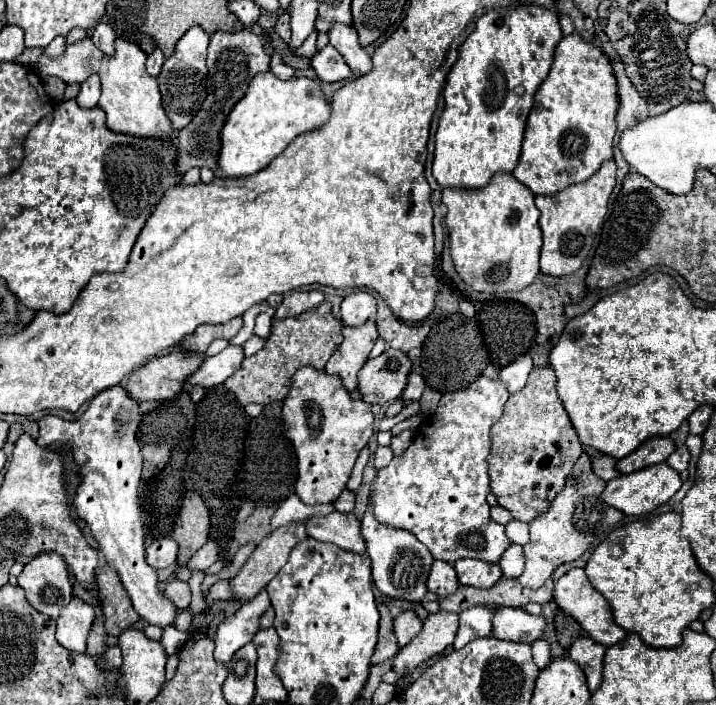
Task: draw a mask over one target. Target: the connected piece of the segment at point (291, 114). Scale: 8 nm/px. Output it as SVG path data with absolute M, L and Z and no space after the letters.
M271 71L257 73L247 87L241 101L235 103L221 129L221 149L217 157L219 177L249 177L263 171L275 157L279 157L289 143L317 129L329 119L329 103L321 93L319 81L307 77L291 77L287 81L275 77Z

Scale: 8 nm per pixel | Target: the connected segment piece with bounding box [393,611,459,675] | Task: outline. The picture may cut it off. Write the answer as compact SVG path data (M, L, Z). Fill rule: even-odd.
M441 611L429 615L427 621L423 623L419 637L405 645L393 659L393 671L399 675L407 675L427 659L439 655L447 645L453 643L457 625L459 625L457 613Z

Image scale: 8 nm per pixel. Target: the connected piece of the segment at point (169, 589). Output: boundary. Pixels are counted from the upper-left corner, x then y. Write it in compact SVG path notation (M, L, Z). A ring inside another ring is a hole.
M169 581L165 585L165 595L179 607L179 609L185 609L189 607L189 599L191 599L191 591L189 591L189 585L185 581Z

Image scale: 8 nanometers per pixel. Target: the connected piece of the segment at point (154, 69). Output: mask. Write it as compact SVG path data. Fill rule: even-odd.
M155 49L155 51L147 57L147 73L149 73L149 75L153 75L153 77L157 77L157 75L159 75L159 71L161 71L163 61L165 61L165 57L163 57L161 49Z

